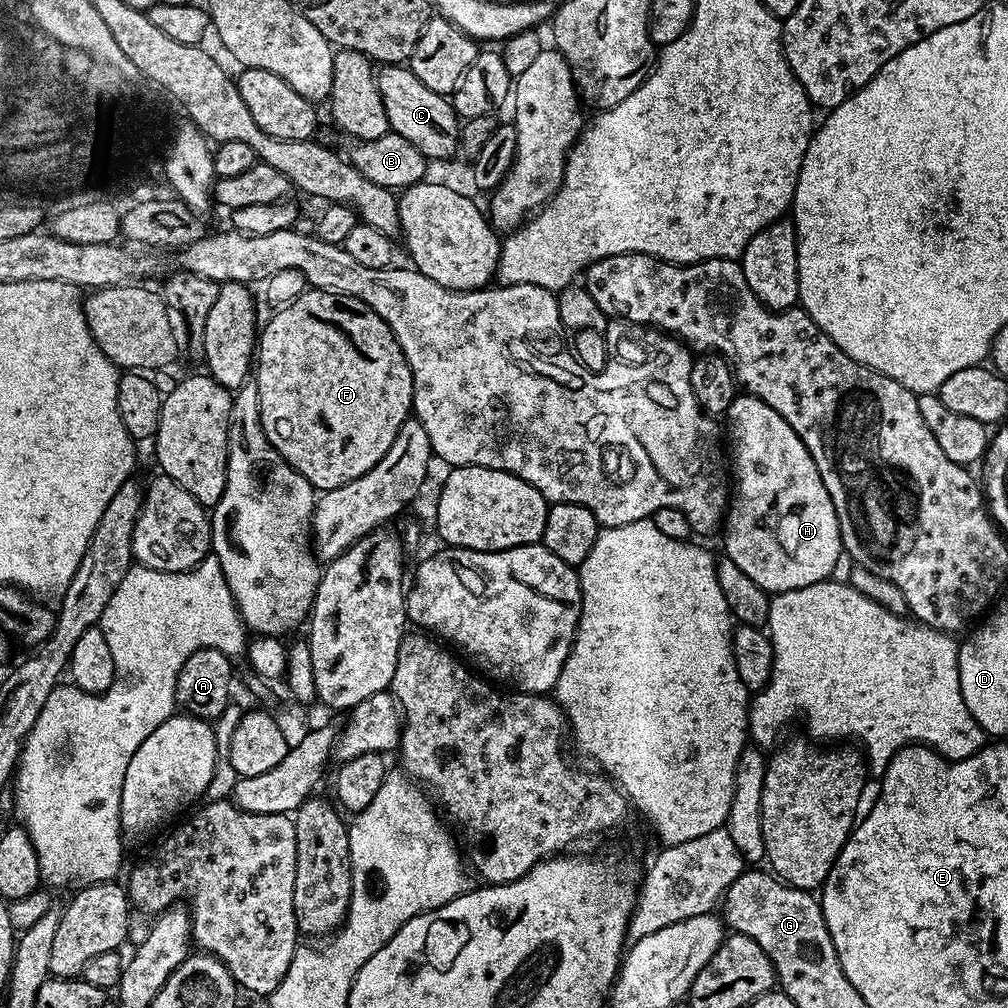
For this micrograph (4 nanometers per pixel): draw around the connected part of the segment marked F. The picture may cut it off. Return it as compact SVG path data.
M306 290L294 302L284 304L281 312L276 312L268 320L268 325L261 327L258 332L258 355L254 360L254 383L258 386L258 394L260 395L260 425L262 430L268 436L268 441L274 446L274 450L278 450L278 454L282 454L282 458L292 468L298 470L298 474L302 474L302 478L306 478L306 482L310 482L313 488L320 492L329 492L338 486L342 486L346 482L354 482L354 478L362 478L362 474L366 474L366 470L370 470L382 458L382 454L386 454L386 450L390 450L390 446L394 442L394 438L398 438L398 430L403 426L404 421L409 419L412 412L412 371L406 362L406 358L402 354L402 350L398 346L398 342L394 338L394 334L390 330L390 326L386 326L386 322L382 322L382 318L378 318L378 314L374 314L374 310L370 306L366 306L366 302L362 302L353 296L346 294L334 294L333 292L322 292L319 290Z

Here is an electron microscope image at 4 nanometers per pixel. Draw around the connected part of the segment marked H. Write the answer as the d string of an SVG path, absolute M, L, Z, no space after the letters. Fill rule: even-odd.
M738 394L734 402L730 402L727 420L726 440L731 455L733 452L736 457L730 460L734 487L722 525L723 555L732 560L734 566L746 574L746 578L758 582L758 586L762 586L762 590L769 594L798 590L802 586L829 579L842 555L840 523L834 502L830 502L830 494L826 494L826 486L818 474L818 466L810 450L806 450L802 438L794 434L790 422L786 422L786 418L782 418L774 406L766 406L766 402L757 396Z

